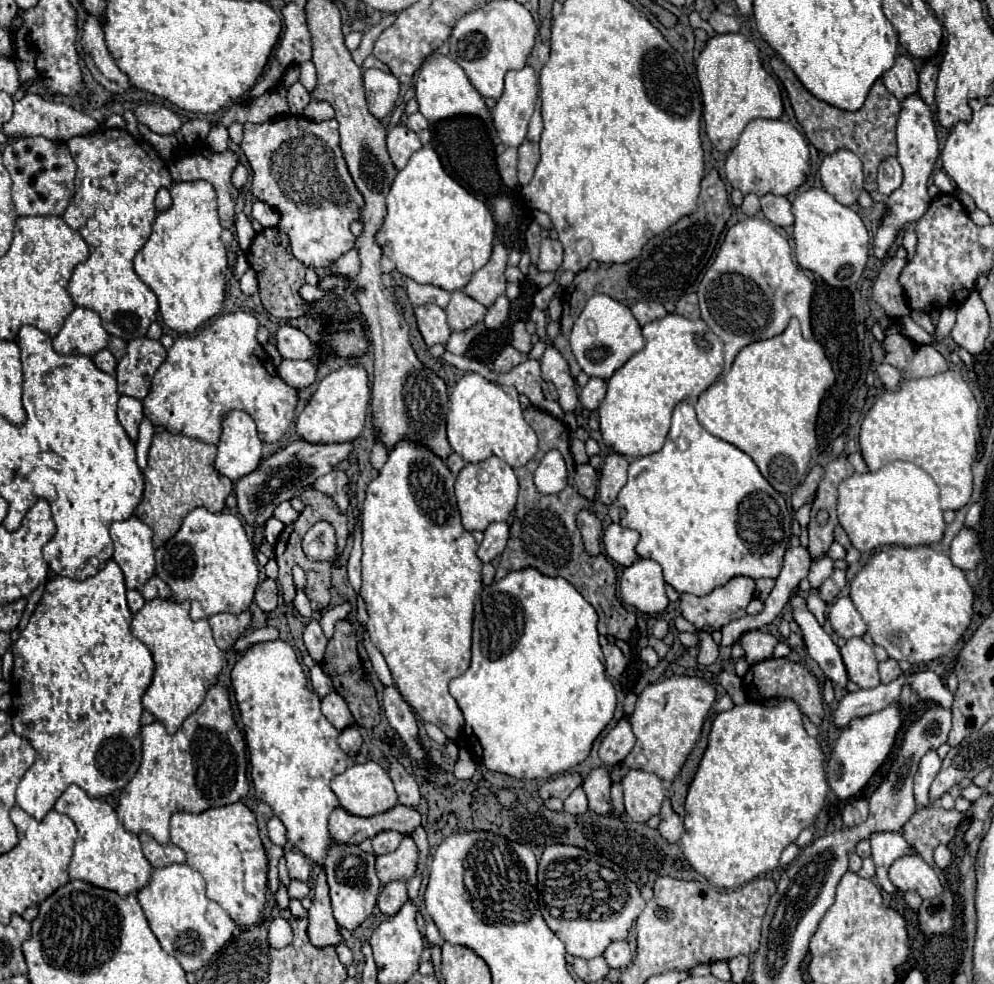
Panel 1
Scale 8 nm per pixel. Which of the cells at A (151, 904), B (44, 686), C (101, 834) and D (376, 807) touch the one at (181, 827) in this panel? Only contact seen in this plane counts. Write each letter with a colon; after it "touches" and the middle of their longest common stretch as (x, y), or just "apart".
A: touches (209, 897)
B: apart
C: apart
D: apart

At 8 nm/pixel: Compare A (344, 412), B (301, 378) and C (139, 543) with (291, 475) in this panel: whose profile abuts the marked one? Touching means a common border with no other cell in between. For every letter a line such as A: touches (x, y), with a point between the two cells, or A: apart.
A: touches (323, 443)
B: apart
C: apart

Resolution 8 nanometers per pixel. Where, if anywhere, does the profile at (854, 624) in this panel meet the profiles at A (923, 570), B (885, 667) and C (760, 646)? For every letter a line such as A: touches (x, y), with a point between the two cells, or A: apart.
A: touches (858, 612)
B: apart
C: apart

